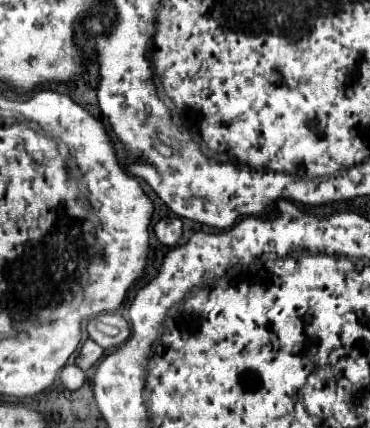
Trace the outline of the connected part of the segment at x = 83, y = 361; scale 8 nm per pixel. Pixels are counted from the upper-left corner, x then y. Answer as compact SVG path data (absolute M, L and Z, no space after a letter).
M88 339L88 341L82 345L82 349L80 349L78 357L76 357L76 365L78 365L82 371L88 371L102 355L104 355L104 349L102 349L100 345L96 345L94 341Z

